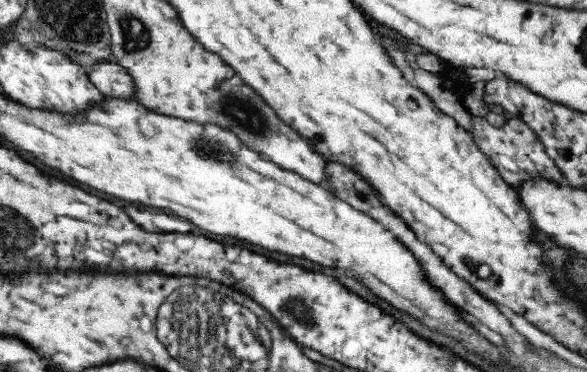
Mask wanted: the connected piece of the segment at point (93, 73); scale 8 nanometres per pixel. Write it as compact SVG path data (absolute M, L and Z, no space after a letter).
M97 62L85 72L89 83L95 86L103 97L125 100L133 98L134 85L131 76L114 62Z

